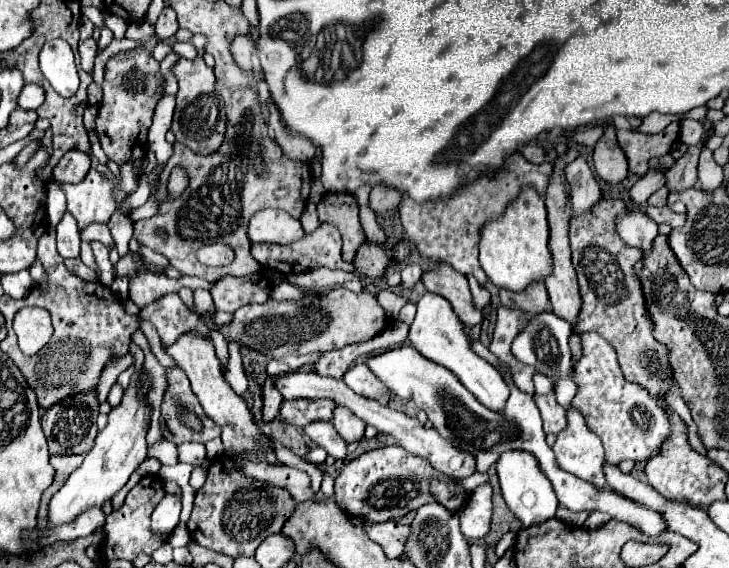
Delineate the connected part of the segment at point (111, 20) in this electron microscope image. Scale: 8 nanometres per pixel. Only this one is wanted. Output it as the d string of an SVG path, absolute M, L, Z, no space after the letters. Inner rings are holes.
M104 14L104 23L105 27L108 27L112 31L115 39L125 39L124 35L129 25L127 21L114 14Z

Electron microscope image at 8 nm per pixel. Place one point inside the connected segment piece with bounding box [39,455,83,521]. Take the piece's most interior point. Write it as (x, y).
(63, 466)

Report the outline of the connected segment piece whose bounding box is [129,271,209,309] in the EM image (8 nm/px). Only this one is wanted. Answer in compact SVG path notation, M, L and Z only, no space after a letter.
M139 273L137 277L131 277L131 285L129 285L129 297L131 301L143 309L149 303L155 303L159 297L167 295L167 293L177 293L181 287L189 287L189 289L207 289L209 283L197 277L179 277L179 279L169 279L165 275L159 273Z

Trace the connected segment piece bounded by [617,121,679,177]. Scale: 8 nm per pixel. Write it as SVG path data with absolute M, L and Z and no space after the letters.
M673 121L657 135L645 135L639 131L617 131L617 141L627 155L629 171L643 177L649 167L649 159L657 155L667 155L671 147L679 141L679 123Z

